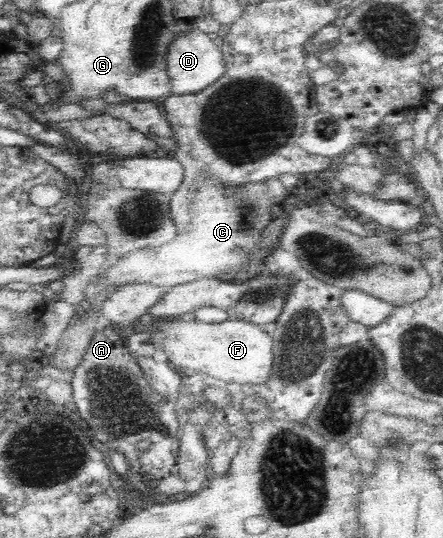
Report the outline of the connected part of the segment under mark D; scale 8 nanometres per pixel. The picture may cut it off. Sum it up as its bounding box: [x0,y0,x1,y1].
[165,26,225,95]

